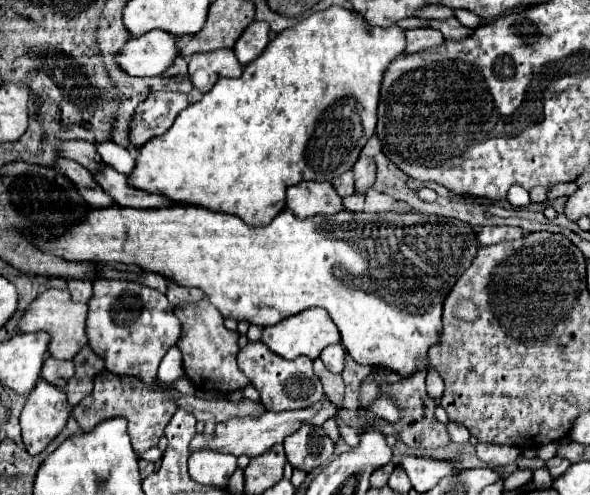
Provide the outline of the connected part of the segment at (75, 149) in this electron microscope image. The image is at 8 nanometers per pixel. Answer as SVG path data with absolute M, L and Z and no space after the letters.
M76 141L76 143L64 143L62 145L62 157L66 159L74 159L78 161L80 165L84 165L88 171L96 173L96 169L104 167L104 161L100 159L94 143L82 143L82 141Z

